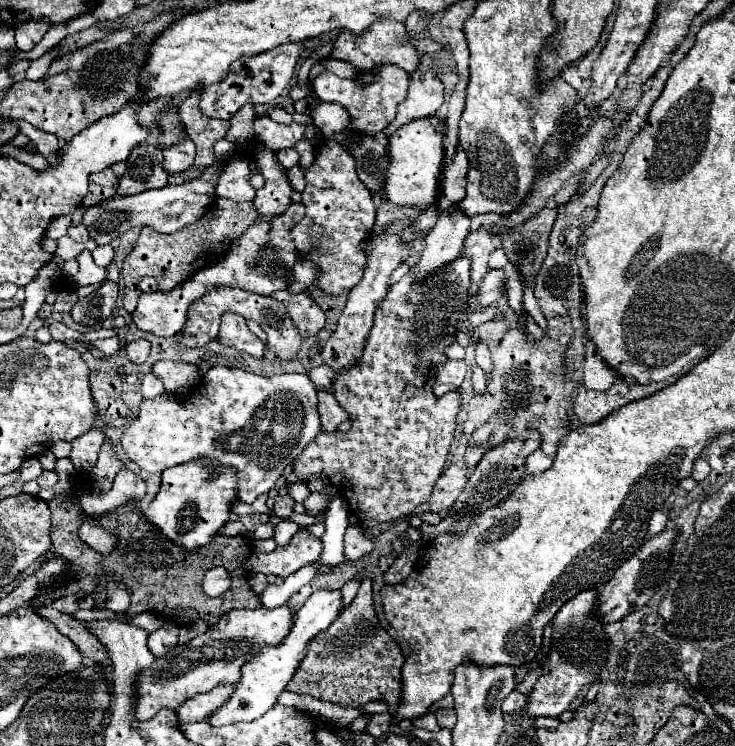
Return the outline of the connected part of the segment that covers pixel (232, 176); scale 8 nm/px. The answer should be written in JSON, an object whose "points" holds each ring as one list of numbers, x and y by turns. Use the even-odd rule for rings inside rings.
{"points":[[244,155,232,157,220,173,220,181,216,185,216,197,232,199,232,201,252,201,256,191,248,181,250,163]]}

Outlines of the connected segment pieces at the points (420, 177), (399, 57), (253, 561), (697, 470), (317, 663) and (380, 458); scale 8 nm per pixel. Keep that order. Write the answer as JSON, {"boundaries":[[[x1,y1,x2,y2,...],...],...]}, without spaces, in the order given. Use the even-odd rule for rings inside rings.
{"boundaries":[[[436,117,414,119,400,127,388,143,390,167,386,171,386,195,388,201,396,205,408,205,420,213,434,203,436,187,434,173,428,173,428,157,444,157,444,133,440,131,440,121]],[[376,21,376,25,370,25,364,33,348,33,348,31,340,31,336,43,334,43,334,51,332,57,342,59,352,63,356,69,360,71,370,71,376,65,386,65,386,63,394,63,400,69,404,69,406,73,414,73,418,67,418,53,416,49,410,45,408,41,408,33,404,23,398,21]],[[300,529,293,536,291,543,283,547,278,546,277,552,252,553,244,568,248,572,288,577,288,575,294,575,304,565,318,563,322,555,322,547,324,545,320,538,310,537,308,531]],[[698,459,698,461,694,463,692,479,694,479,694,481,702,481,702,479,708,477,708,473,710,473,710,465,706,463,706,459]],[[364,579,352,605,326,629,318,633,306,651,298,673,288,683,288,691,310,695,342,707,360,707,368,701,386,701,396,717,402,701,402,663,398,643,382,629,372,603,372,581]],[[458,257,452,265,446,265,424,283,414,285,412,281,414,273,410,271,400,283,392,285,392,291,384,297,380,309,376,309,362,363,336,375,332,391,352,421,350,431,322,431,294,461,294,471,300,481,306,481,312,473,326,473,338,493,348,501,348,505,352,505,349,507,364,528,406,517,430,499,434,483,442,475,456,427,456,415,460,411,460,393,452,391,438,399,432,393,432,383,436,367,448,359,442,349,456,341,456,323,466,315,466,301,470,297,470,261,466,257]]]}

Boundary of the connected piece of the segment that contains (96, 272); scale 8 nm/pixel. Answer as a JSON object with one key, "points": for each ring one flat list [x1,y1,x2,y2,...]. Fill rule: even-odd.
{"points":[[84,249,84,251,78,255,76,261,78,261,80,269,78,269,78,273,72,277,74,287,82,287,82,285,88,285,88,283,102,283,102,281,106,281,108,269,106,269,106,267,98,267,98,265,94,263,90,251]]}

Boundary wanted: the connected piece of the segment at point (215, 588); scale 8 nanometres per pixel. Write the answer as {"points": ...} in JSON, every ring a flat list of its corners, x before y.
{"points":[[216,566,207,571,202,584,202,589,208,596,217,597,229,589,231,579,224,567]]}

